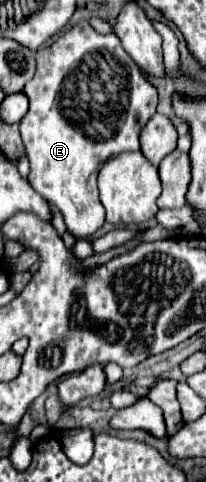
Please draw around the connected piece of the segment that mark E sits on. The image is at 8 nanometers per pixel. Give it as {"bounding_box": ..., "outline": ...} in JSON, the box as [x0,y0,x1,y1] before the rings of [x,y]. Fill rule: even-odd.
{"bounding_box":[20,20,158,238],"outline":[[[86,20],[76,24],[74,28],[70,28],[68,32],[64,32],[52,46],[44,48],[44,50],[38,50],[36,52],[36,62],[38,62],[38,68],[36,68],[36,74],[34,78],[26,84],[24,88],[24,94],[30,98],[30,108],[26,112],[26,116],[20,120],[20,134],[22,134],[22,140],[24,140],[24,146],[26,146],[26,154],[28,154],[28,160],[30,160],[30,176],[28,176],[28,182],[32,184],[32,188],[44,196],[50,204],[54,204],[56,208],[60,208],[60,212],[64,214],[64,222],[68,226],[68,232],[72,232],[76,238],[90,238],[102,224],[104,224],[104,206],[100,204],[98,200],[98,186],[96,186],[96,176],[98,176],[98,170],[100,166],[108,160],[108,158],[114,158],[118,156],[120,152],[134,152],[134,150],[140,150],[140,142],[138,142],[138,136],[140,136],[140,130],[144,128],[144,124],[148,122],[148,118],[156,112],[156,104],[158,104],[158,92],[156,88],[150,84],[150,80],[142,74],[142,70],[138,68],[138,64],[126,54],[126,50],[122,48],[122,44],[118,42],[118,36],[116,34],[98,34]]]}

